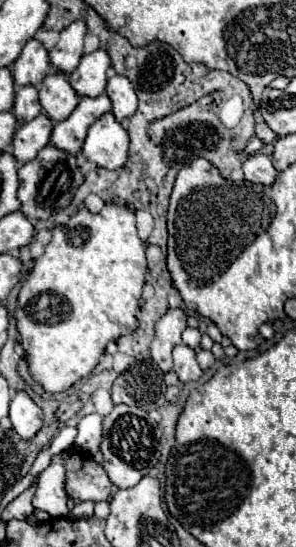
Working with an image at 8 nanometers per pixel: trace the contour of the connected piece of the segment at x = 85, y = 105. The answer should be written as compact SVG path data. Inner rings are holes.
M106 93L94 99L80 99L78 107L72 111L68 119L54 123L50 143L60 151L76 155L82 149L90 125L108 111L110 111L110 99L106 97Z

